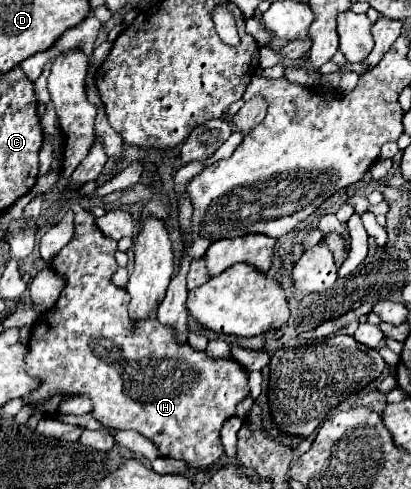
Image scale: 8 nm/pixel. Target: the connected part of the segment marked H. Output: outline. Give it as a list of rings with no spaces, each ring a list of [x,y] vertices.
[[[72,203],[76,215],[76,233],[72,241],[62,247],[54,257],[54,271],[66,277],[66,287],[58,303],[42,313],[32,325],[30,351],[26,355],[26,371],[32,377],[40,377],[42,385],[24,397],[24,401],[36,403],[52,397],[54,393],[86,395],[92,399],[92,415],[104,425],[114,429],[134,429],[158,447],[160,457],[172,457],[186,463],[190,469],[206,469],[224,453],[220,441],[222,423],[236,415],[236,405],[250,395],[248,375],[238,361],[232,359],[208,359],[204,351],[192,349],[188,343],[176,339],[172,327],[162,325],[158,319],[134,323],[128,317],[128,291],[112,285],[110,277],[118,269],[114,259],[116,241],[106,239],[94,225],[94,217]]]

